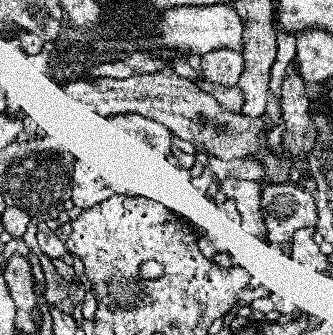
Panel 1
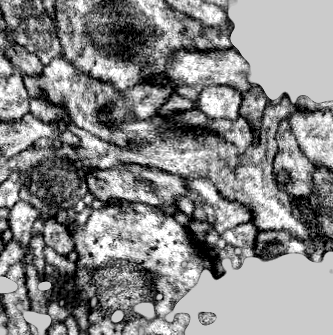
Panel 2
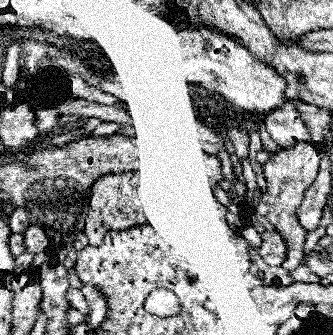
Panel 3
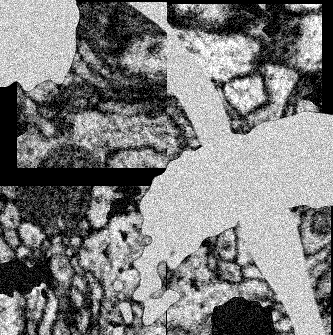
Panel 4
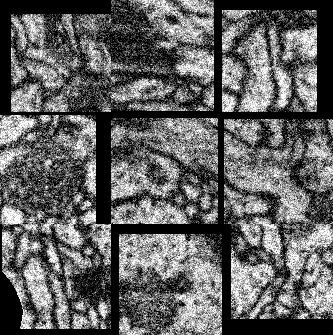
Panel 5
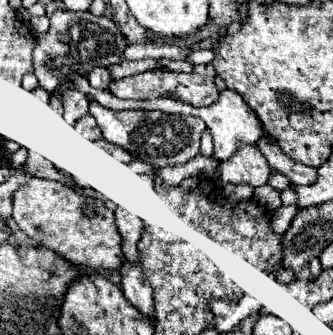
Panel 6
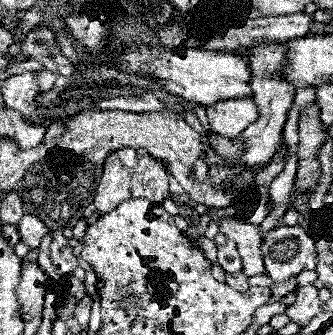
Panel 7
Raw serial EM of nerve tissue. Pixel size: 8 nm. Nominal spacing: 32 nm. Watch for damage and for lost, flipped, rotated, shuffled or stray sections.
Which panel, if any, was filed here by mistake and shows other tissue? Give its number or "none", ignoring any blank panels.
6

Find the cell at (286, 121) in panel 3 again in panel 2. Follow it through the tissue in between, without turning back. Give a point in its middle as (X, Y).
(224, 103)

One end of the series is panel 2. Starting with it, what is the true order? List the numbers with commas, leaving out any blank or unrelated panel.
2, 5, 1, 7, 4, 3

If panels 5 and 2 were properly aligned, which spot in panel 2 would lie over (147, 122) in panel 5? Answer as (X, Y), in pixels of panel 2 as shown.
(124, 138)

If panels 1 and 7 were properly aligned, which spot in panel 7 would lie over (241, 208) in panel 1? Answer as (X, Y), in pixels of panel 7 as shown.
(241, 251)

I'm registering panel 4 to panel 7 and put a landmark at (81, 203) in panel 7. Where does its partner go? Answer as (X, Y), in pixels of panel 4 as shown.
(75, 215)

